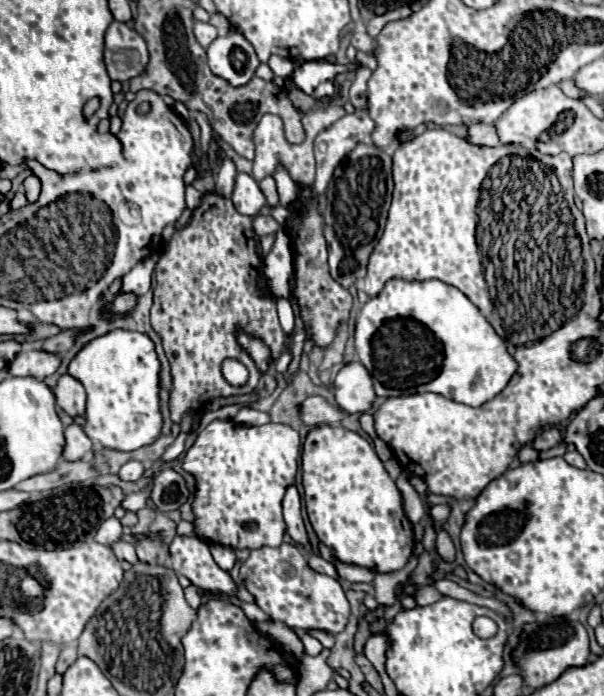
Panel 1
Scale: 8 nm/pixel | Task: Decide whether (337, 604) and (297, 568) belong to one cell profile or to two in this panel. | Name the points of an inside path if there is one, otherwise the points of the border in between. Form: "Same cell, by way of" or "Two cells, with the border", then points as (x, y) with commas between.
Same cell, by way of (318, 587)

